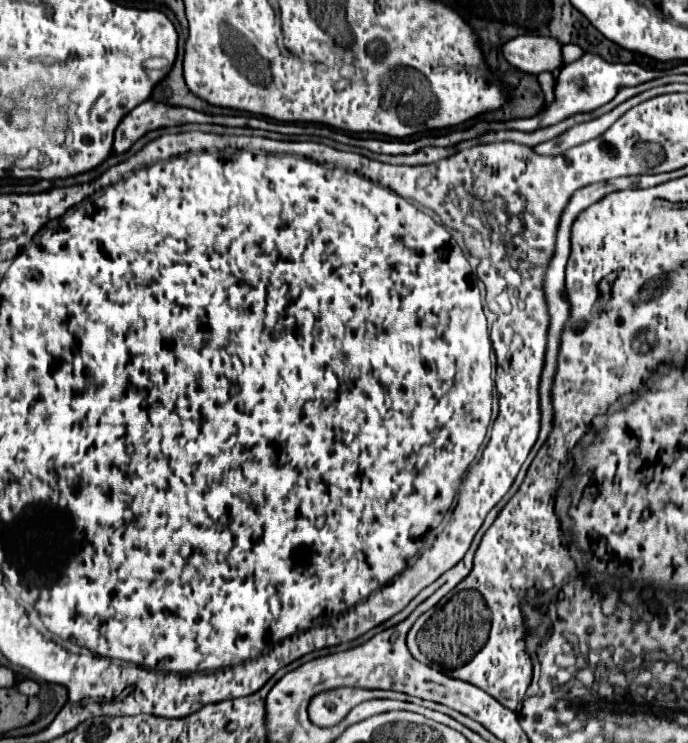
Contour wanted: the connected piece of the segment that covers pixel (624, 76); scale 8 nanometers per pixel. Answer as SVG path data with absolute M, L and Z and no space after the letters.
M584 53L584 57L580 57L578 61L562 67L560 71L560 77L558 77L558 85L554 89L554 103L550 107L546 107L544 111L540 111L538 115L530 117L530 119L514 119L514 121L506 121L506 123L476 123L474 127L470 129L464 129L464 131L458 131L458 137L460 137L460 143L462 141L468 141L468 139L474 139L474 137L480 137L482 133L488 133L488 131L500 131L500 129L516 129L516 131L536 131L540 127L550 127L550 125L556 125L576 113L588 113L588 111L594 111L602 105L606 105L608 101L612 101L616 97L616 93L622 89L622 87L634 87L634 85L640 85L644 81L650 81L654 77L662 77L666 74L666 71L655 69L644 69L636 63L608 63L604 61L602 57L594 55L594 53Z

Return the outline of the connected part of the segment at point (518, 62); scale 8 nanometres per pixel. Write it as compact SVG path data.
M522 35L508 41L504 47L504 57L516 69L538 75L544 71L554 71L564 65L562 43L554 37Z

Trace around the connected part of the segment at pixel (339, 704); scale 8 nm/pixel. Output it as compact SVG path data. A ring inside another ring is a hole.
M340 687L340 689L328 689L320 691L310 699L308 715L314 725L320 727L332 727L338 721L342 721L352 707L356 707L362 701L368 699L402 699L422 705L418 697L410 697L396 691L380 691L380 689L358 689L358 687Z

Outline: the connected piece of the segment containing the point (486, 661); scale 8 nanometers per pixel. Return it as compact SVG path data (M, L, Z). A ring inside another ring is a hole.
M500 607L500 613L492 613L492 629L490 629L490 637L488 637L484 649L480 649L480 653L476 653L476 657L472 661L468 661L468 665L464 665L464 669L452 671L450 677L476 685L476 687L484 689L486 693L490 693L494 699L498 699L498 677L510 677L512 671L514 673L522 671L524 677L532 677L532 664L524 649L522 633L516 631L516 625L520 621L520 619L516 619L516 613L518 613L518 607Z

